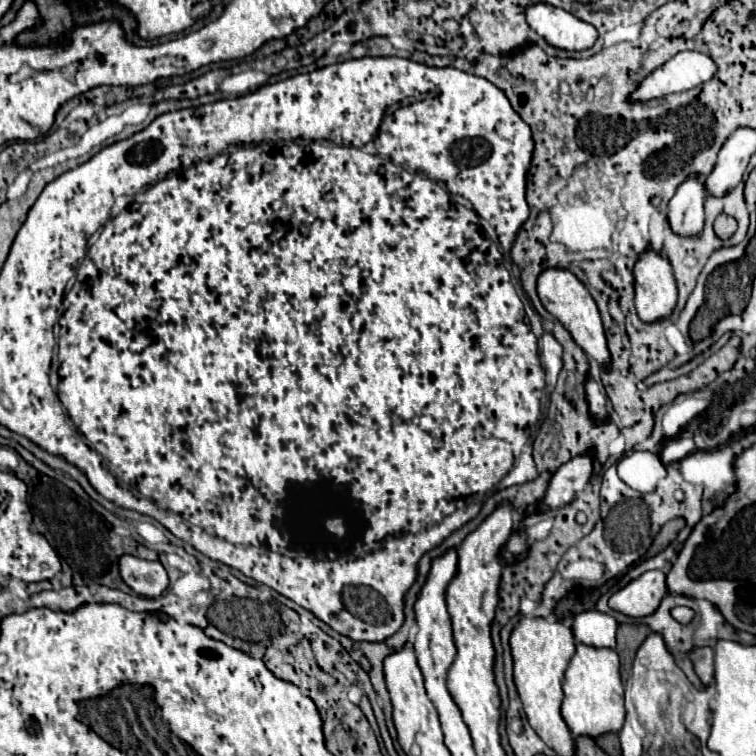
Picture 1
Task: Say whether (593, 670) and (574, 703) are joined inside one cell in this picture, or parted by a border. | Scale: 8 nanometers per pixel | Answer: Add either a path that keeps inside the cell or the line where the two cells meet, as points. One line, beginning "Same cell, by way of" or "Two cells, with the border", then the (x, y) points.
Same cell, by way of (587, 687)

